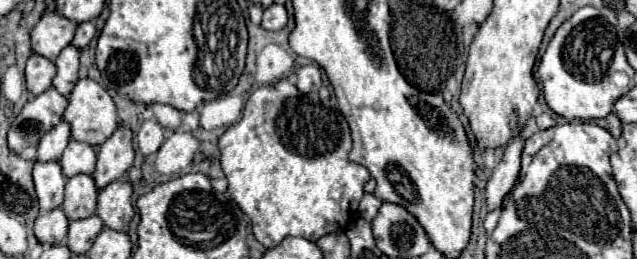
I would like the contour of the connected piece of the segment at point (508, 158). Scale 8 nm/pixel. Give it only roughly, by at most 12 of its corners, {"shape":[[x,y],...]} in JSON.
{"shape":[[523,138],[505,146],[485,186],[487,212],[501,206],[519,178]]}

